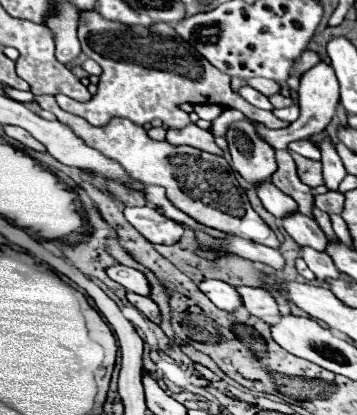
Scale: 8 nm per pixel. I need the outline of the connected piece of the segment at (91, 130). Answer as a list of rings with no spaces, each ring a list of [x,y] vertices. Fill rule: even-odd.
[[[39,95],[35,97],[35,101],[41,109],[51,111],[61,123],[73,127],[73,131],[89,147],[95,147],[103,155],[109,155],[111,159],[119,161],[133,179],[165,187],[167,199],[175,207],[179,207],[183,213],[197,219],[199,223],[225,231],[229,235],[237,235],[237,237],[273,247],[273,249],[281,245],[275,233],[269,229],[269,225],[253,211],[245,191],[235,179],[235,171],[229,167],[229,163],[221,155],[213,155],[213,153],[207,153],[207,151],[201,151],[189,145],[171,145],[167,141],[153,141],[147,135],[145,127],[129,119],[123,119],[123,117],[115,117],[103,127],[89,125],[85,119],[63,111],[57,105],[53,95]]]

